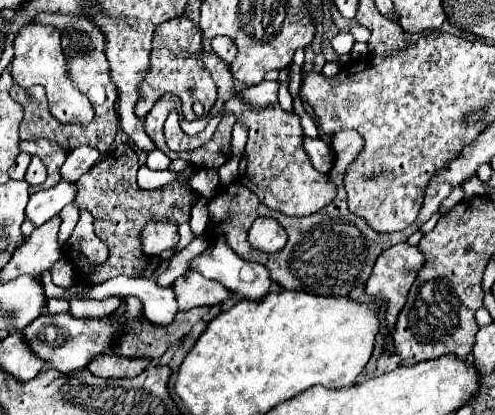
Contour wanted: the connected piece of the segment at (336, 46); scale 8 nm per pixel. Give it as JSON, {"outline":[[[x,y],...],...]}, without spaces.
{"outline":[[[341,32],[341,34],[337,34],[337,36],[333,38],[333,50],[335,50],[339,56],[349,54],[351,48],[353,48],[353,44],[355,44],[355,40],[353,40],[353,36],[351,36],[349,32]]]}

